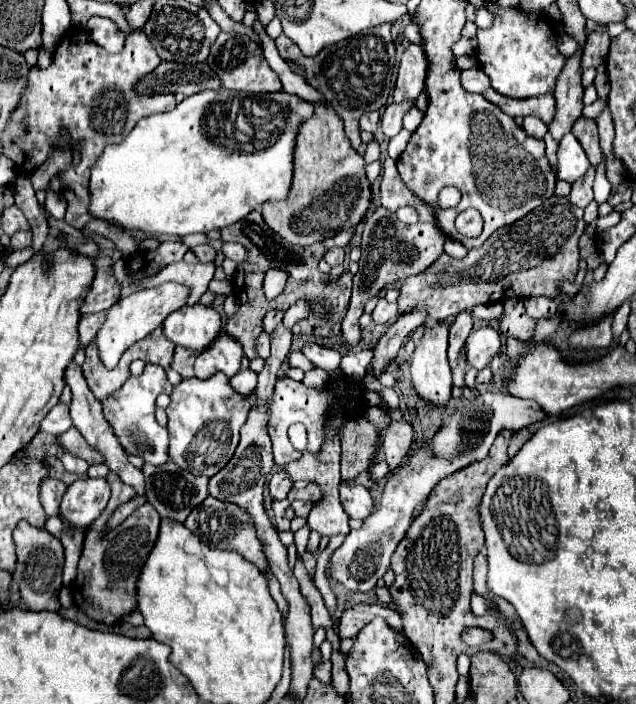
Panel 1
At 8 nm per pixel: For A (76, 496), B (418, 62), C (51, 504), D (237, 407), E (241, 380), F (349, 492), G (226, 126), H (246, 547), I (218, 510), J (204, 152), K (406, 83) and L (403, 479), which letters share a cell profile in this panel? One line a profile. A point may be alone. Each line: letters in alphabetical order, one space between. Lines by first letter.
A
B K
C
D
E
F
G J
H I
L

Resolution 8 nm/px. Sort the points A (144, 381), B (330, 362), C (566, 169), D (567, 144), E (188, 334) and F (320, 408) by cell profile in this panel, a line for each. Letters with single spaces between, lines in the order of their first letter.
A
B
C D
E
F

